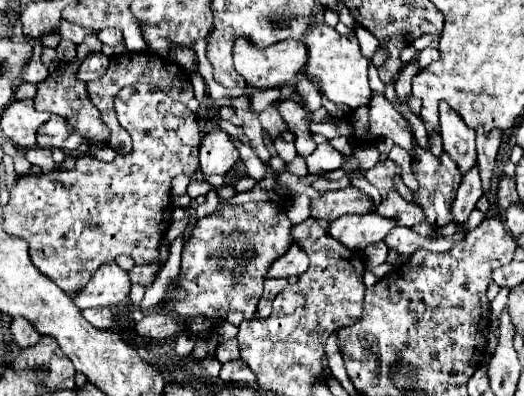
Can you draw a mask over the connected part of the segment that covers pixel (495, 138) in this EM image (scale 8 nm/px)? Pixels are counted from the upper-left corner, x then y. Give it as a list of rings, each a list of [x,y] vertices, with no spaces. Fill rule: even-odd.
[[[476,130],[476,148],[478,148],[478,164],[480,164],[480,176],[484,192],[490,188],[494,166],[496,166],[496,154],[502,142],[500,130],[492,130],[492,134],[480,134]]]

